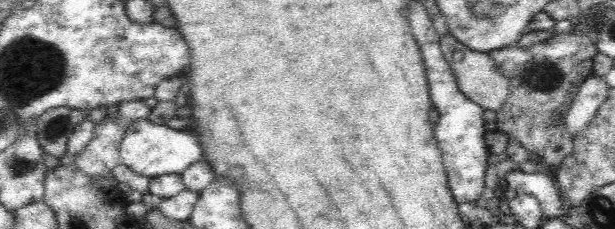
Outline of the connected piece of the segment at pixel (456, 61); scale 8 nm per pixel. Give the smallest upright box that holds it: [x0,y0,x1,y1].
[440,34,510,112]

